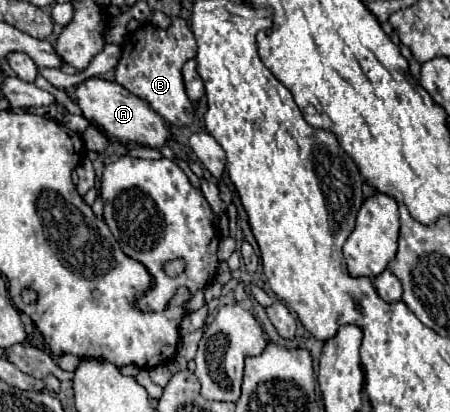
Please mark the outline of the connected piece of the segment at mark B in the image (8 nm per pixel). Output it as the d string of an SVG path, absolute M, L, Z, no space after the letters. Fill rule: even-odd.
M175 18L171 28L167 30L159 30L155 26L143 26L141 30L135 30L131 32L123 44L123 54L121 54L121 60L115 68L115 82L121 84L123 88L127 88L131 94L139 96L141 100L145 100L163 120L167 126L187 126L193 122L193 104L185 92L185 86L183 86L183 76L181 76L181 66L189 60L189 58L195 58L195 52L197 52L197 46L195 46L195 36L191 32L191 28L187 26L185 20L181 18Z

